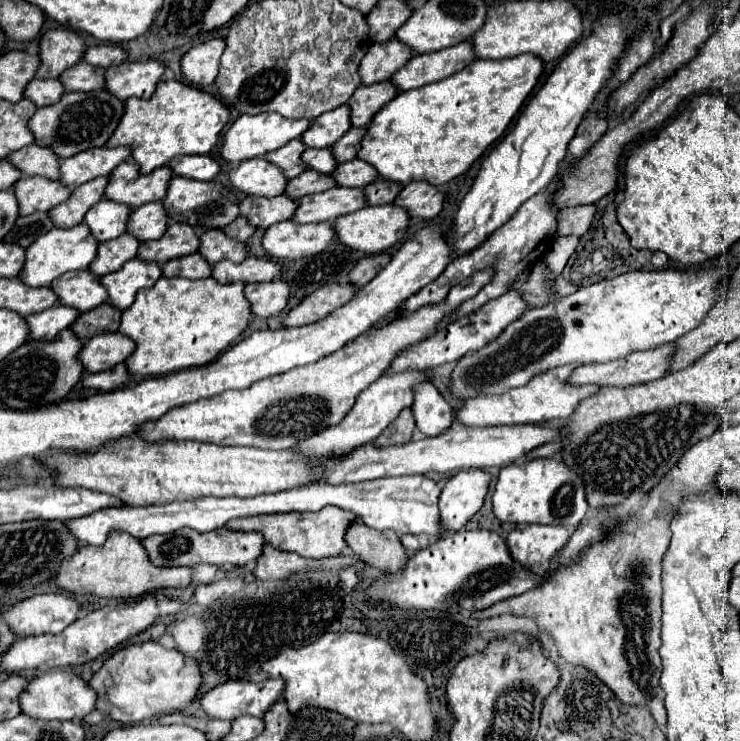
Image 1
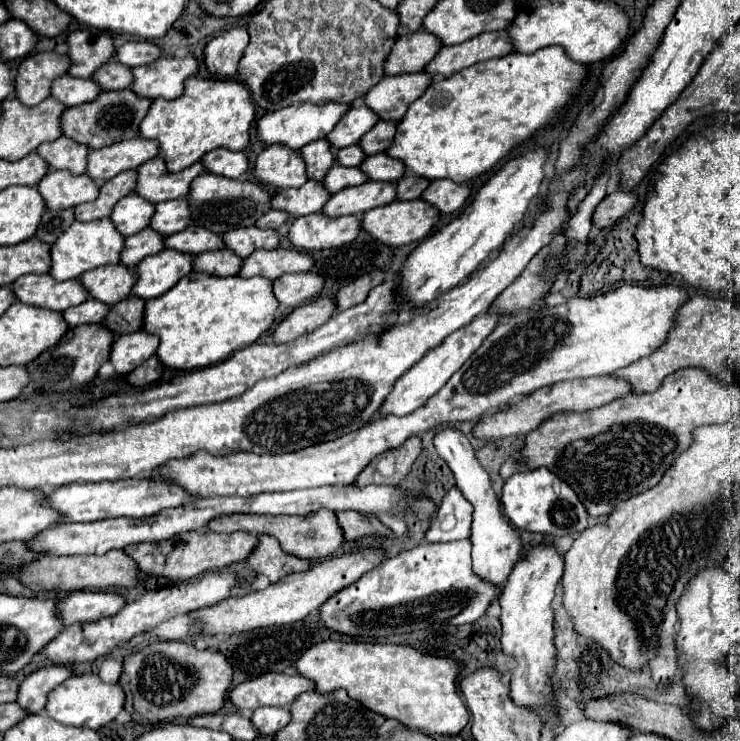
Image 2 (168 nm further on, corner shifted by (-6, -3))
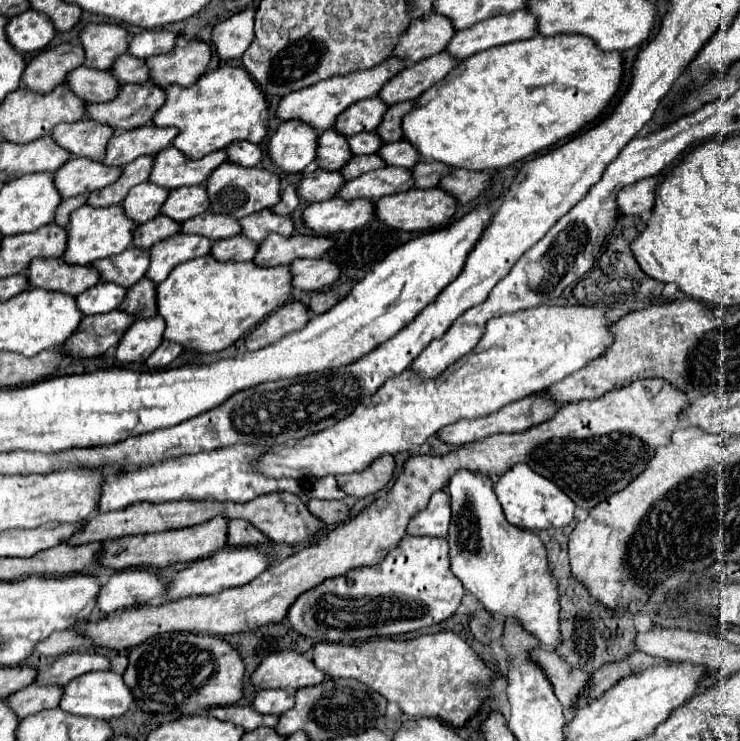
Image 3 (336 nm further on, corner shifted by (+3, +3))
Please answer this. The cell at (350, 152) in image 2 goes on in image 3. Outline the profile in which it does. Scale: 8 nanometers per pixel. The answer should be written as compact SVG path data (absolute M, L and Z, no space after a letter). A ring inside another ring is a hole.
M373 131L349 137L349 147L351 147L353 155L371 155L371 153L377 153L379 145L383 145L383 143L379 141L379 135L373 133Z

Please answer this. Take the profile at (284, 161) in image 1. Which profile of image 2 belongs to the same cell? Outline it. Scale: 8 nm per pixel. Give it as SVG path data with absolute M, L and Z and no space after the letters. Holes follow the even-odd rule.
M318 139L318 141L302 147L300 155L306 161L308 179L316 179L316 181L322 181L324 175L328 173L328 169L336 163L332 145L326 139Z

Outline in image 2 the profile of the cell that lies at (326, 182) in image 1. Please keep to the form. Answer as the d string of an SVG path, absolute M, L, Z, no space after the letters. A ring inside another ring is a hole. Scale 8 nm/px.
M336 165L328 171L328 175L324 179L324 185L330 193L336 193L336 191L342 191L346 187L360 185L360 183L366 183L366 181L368 181L368 177L364 177L364 173L358 167Z

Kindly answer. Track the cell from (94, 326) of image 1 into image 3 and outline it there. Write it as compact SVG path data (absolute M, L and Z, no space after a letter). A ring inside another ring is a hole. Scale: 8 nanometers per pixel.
M145 277L137 281L131 289L127 289L127 295L119 309L135 319L157 315L155 313L155 283L145 281Z

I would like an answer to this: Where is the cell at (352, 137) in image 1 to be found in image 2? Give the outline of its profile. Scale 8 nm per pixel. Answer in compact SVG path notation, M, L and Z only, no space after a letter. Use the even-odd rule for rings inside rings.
M380 121L370 133L366 133L360 141L360 147L368 155L376 155L386 151L392 145L392 139L396 135L396 125L398 121Z

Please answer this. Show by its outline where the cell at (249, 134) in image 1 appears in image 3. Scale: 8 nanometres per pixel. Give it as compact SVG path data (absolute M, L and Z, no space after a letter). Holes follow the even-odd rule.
M391 57L383 65L377 65L375 69L367 69L367 73L353 73L351 77L333 77L331 81L319 81L319 85L309 85L307 89L301 89L301 91L295 91L295 93L289 93L287 97L283 97L277 105L275 115L279 121L297 119L297 121L311 125L317 131L325 131L335 125L335 119L341 111L345 111L349 105L353 105L359 99L377 95L379 89L391 79L391 75L395 75L403 67L405 67L405 61Z

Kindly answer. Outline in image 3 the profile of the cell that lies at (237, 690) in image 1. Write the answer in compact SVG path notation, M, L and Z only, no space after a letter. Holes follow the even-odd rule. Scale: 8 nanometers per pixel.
M279 651L261 661L253 671L251 683L257 689L301 689L325 679L311 659L295 651Z

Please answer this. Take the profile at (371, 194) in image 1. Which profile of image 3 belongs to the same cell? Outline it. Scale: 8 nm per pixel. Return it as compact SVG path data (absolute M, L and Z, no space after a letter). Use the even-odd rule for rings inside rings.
M419 161L413 169L411 169L411 177L413 177L413 183L417 189L431 189L431 187L437 187L439 179L443 175L447 175L451 169L447 169L447 165L439 165L439 163L425 163L425 161Z

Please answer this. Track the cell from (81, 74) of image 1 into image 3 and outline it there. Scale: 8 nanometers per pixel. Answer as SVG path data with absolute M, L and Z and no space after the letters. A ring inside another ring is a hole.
M121 55L113 61L111 69L113 77L121 83L145 83L149 81L149 73L147 73L147 65L143 59L135 59L131 55Z

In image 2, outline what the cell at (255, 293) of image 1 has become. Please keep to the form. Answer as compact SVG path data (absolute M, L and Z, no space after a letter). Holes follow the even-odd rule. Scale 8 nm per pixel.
M308 271L308 273L292 273L282 275L274 281L274 295L282 305L298 307L300 303L312 299L324 289L324 281L320 275Z

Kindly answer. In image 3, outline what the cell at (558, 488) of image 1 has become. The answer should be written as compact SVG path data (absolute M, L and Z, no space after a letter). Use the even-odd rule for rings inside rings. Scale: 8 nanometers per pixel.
M515 465L507 473L503 473L495 483L495 493L503 505L507 521L521 529L541 531L565 527L575 519L575 503L553 481L537 475L529 465Z

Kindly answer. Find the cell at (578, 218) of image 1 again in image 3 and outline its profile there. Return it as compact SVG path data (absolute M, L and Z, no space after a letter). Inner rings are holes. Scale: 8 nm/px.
M649 177L649 179L641 179L637 183L631 183L627 187L623 187L617 193L617 211L619 215L641 215L643 225L651 217L651 207L653 207L653 193L657 187L657 179Z

